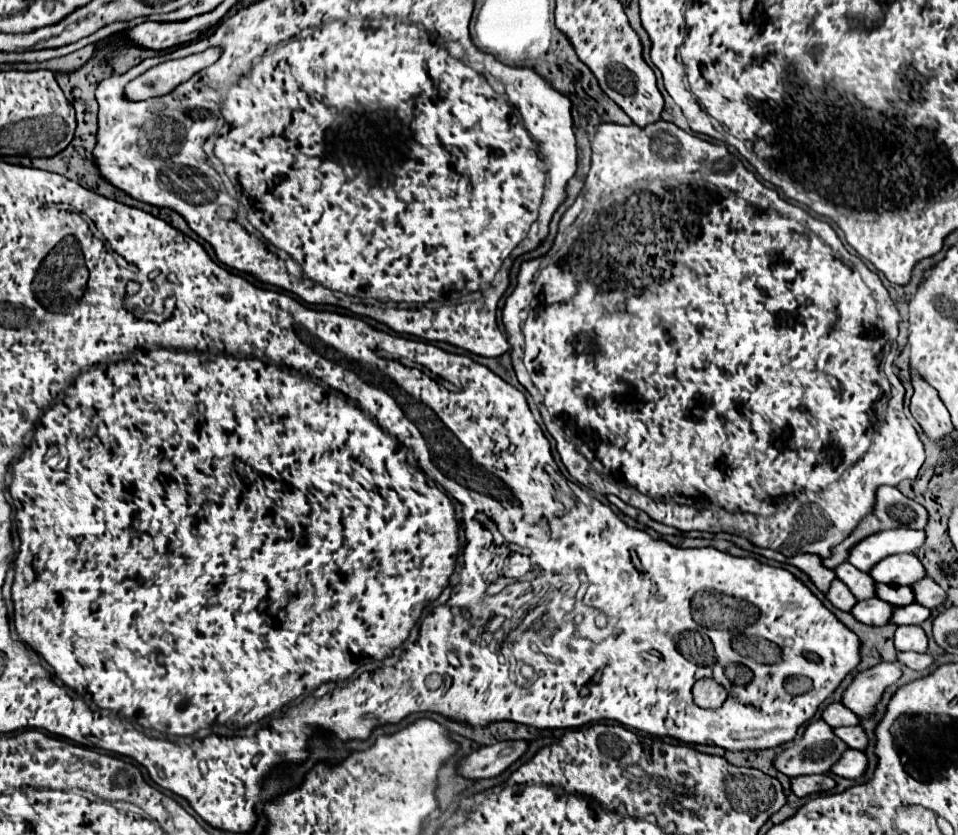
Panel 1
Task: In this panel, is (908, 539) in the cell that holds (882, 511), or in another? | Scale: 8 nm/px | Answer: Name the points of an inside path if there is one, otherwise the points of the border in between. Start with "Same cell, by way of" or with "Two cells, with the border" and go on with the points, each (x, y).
Two cells, with the border (846, 561), (849, 550), (858, 541), (875, 532), (891, 528), (924, 530)

